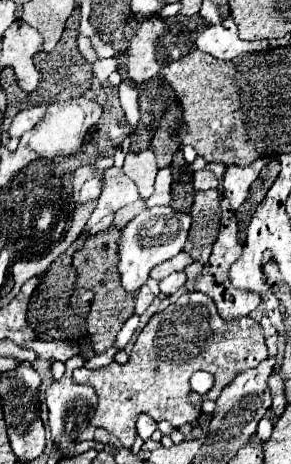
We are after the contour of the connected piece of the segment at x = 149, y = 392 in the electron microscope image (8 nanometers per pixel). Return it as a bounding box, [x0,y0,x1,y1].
[73,292,267,448]

